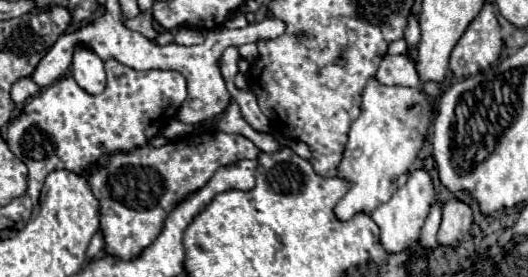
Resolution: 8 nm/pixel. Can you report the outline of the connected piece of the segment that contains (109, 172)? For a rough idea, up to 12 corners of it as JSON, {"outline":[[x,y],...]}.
{"outline":[[219,130],[111,154],[87,176],[105,256],[135,260],[219,166]]}

